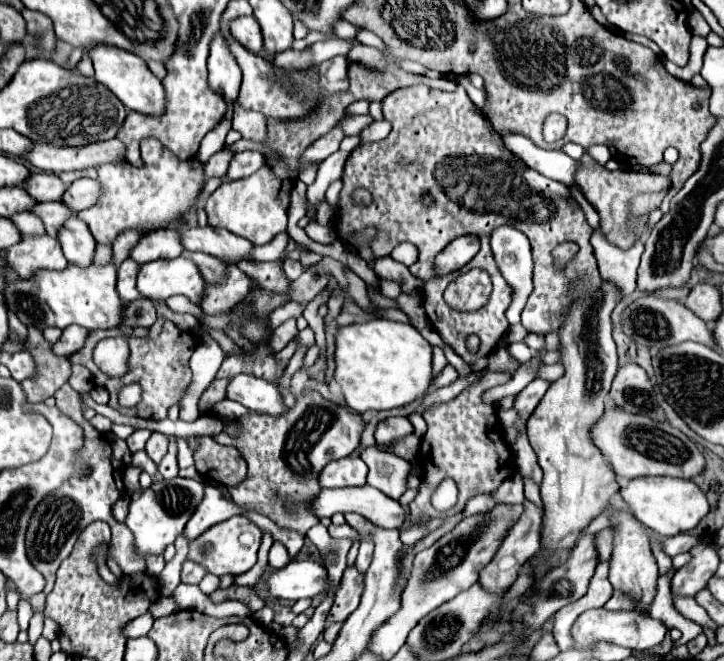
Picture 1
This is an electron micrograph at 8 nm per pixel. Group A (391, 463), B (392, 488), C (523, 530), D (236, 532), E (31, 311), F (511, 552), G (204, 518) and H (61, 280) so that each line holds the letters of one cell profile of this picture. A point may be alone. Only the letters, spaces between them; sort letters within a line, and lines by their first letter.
A B
C F
D
E H
G

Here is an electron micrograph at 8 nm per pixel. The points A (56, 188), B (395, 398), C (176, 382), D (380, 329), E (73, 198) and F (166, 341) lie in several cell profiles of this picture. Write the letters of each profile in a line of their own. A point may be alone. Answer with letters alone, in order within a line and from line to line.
A
B D
C F
E

